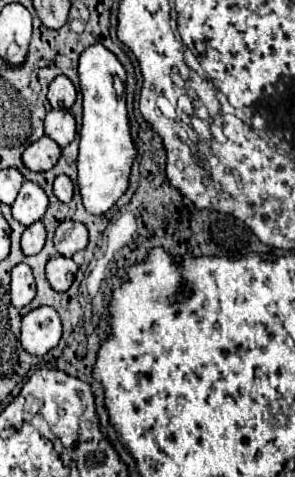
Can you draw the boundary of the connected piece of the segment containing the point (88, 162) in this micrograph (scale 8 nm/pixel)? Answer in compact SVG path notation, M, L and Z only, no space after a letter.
M101 43L87 47L79 55L79 85L81 85L81 93L83 93L83 121L81 121L81 133L79 133L81 139L79 139L79 155L77 155L77 185L79 185L83 207L93 215L103 215L105 211L109 211L115 205L115 201L127 191L131 165L137 155L133 139L129 135L129 119L127 119L125 99L119 99L113 89L113 79L117 77L117 73L121 77L125 77L123 65Z

